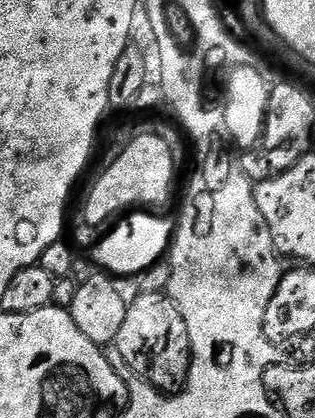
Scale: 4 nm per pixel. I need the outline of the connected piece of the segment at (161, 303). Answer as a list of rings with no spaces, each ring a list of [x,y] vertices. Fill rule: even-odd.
[[[148,289],[145,290],[145,295],[140,295],[135,300],[134,298],[129,302],[126,309],[126,321],[122,321],[122,330],[118,333],[114,344],[114,350],[124,358],[124,363],[129,368],[127,369],[131,374],[139,375],[141,379],[144,379],[152,387],[157,387],[159,391],[165,393],[175,393],[188,382],[188,370],[192,364],[192,346],[190,345],[190,333],[186,329],[186,317],[182,317],[182,309],[179,303],[176,303],[171,297],[160,289]]]

